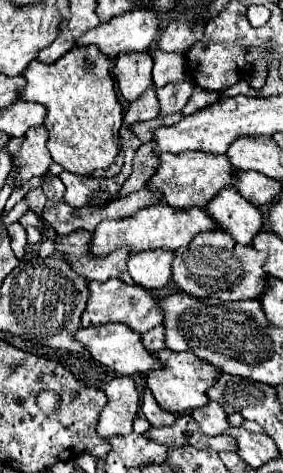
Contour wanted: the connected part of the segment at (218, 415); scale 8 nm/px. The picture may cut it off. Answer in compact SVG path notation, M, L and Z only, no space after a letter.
M211 402L211 404L203 406L203 408L195 408L191 412L191 416L195 418L195 422L201 426L201 430L207 436L225 434L231 428L231 424L227 420L227 412L217 402Z

